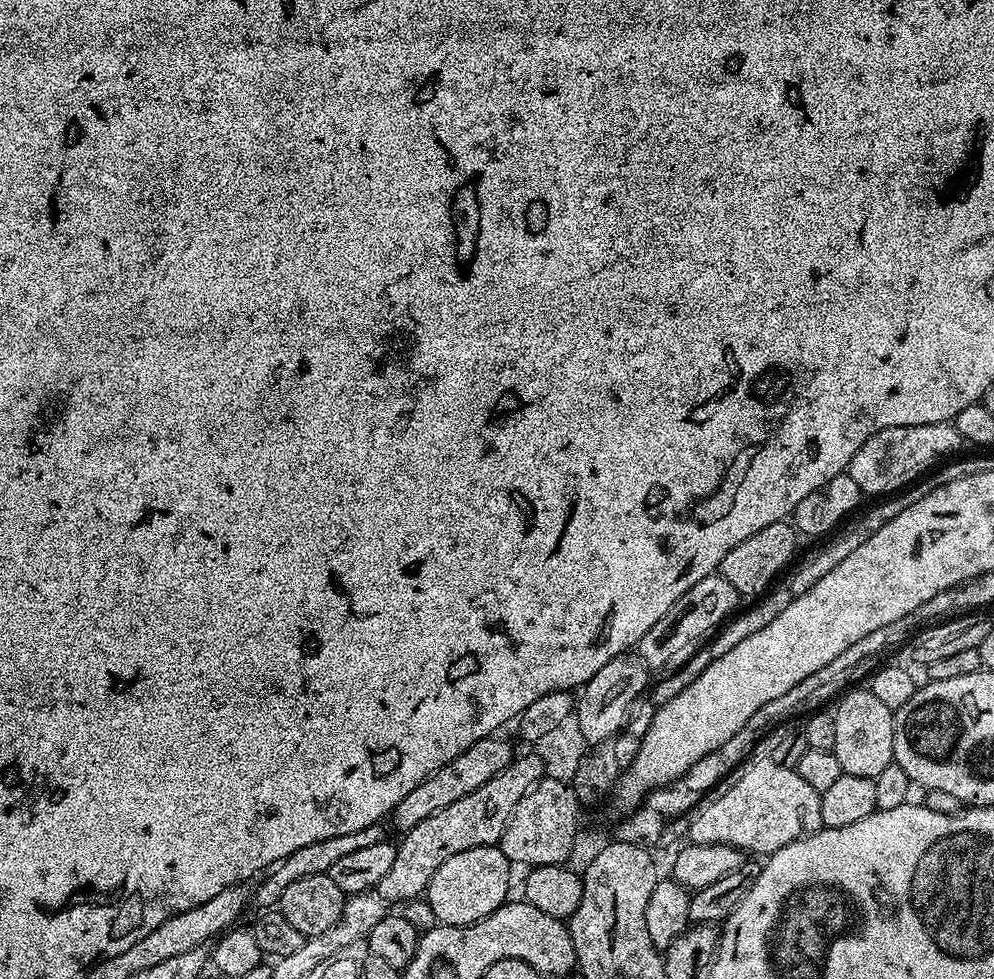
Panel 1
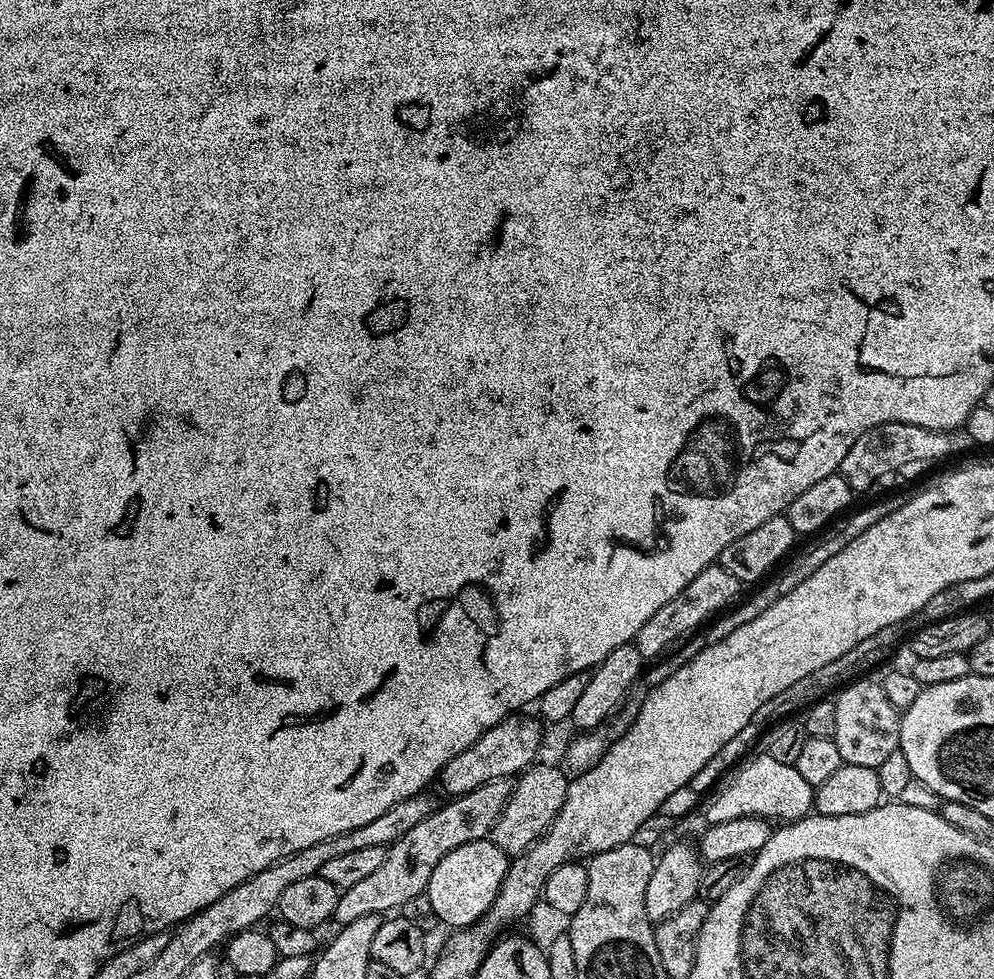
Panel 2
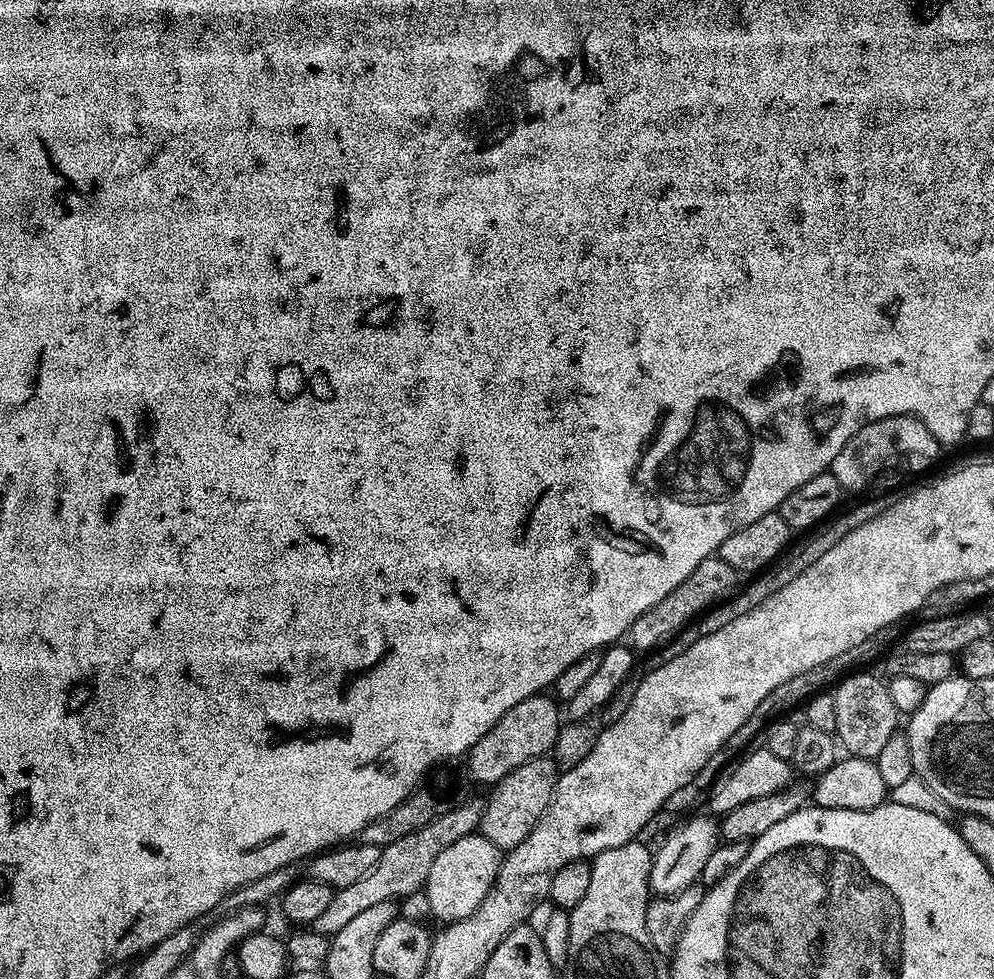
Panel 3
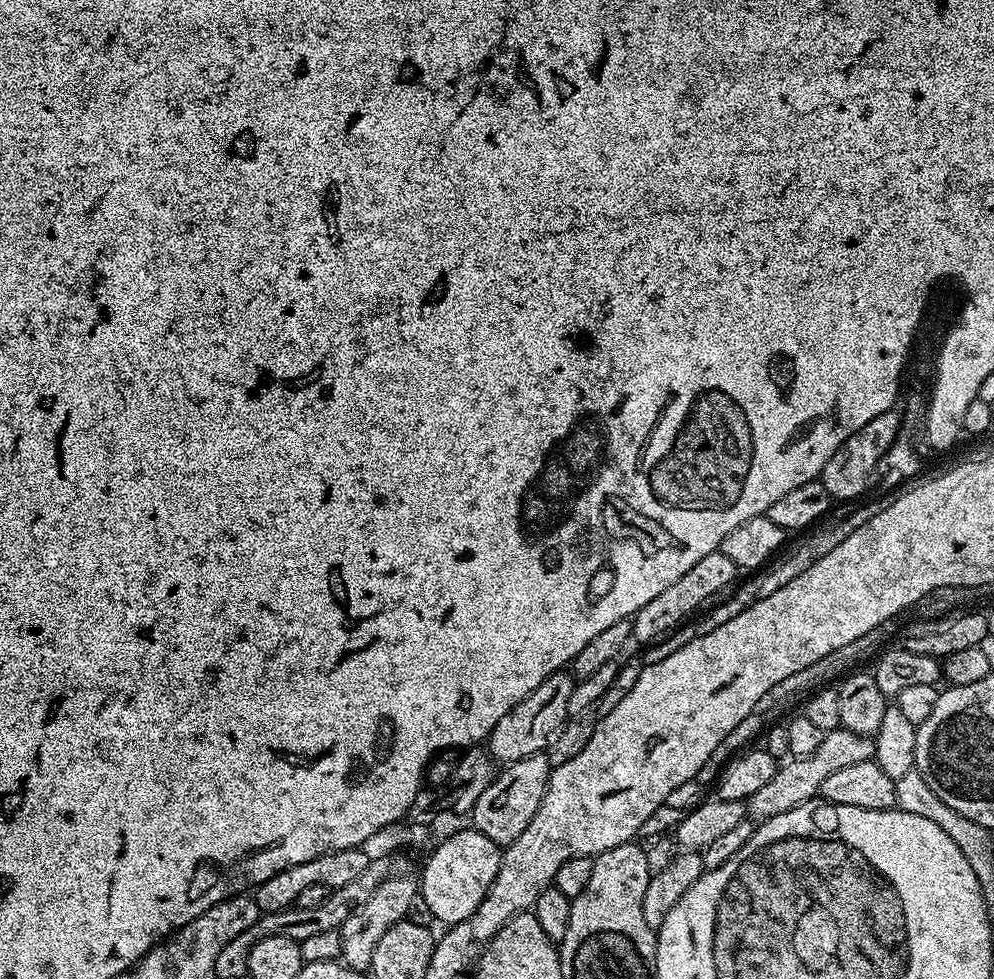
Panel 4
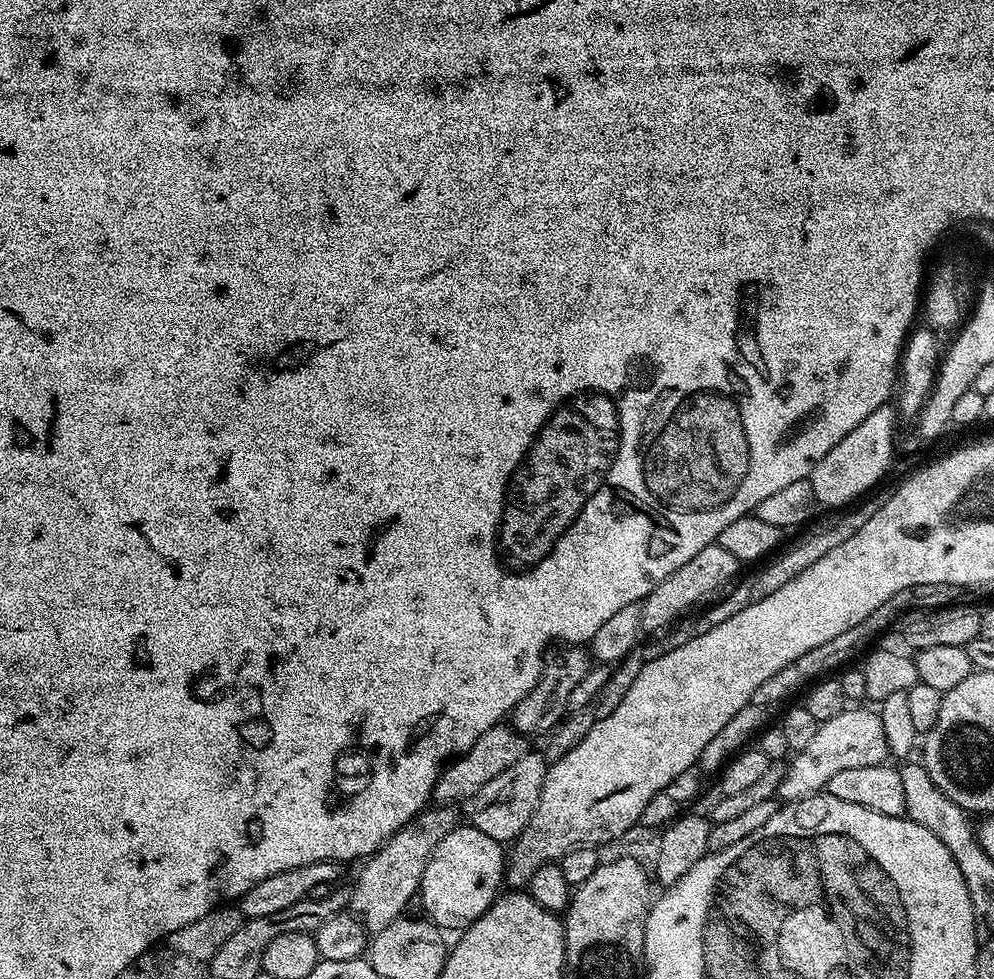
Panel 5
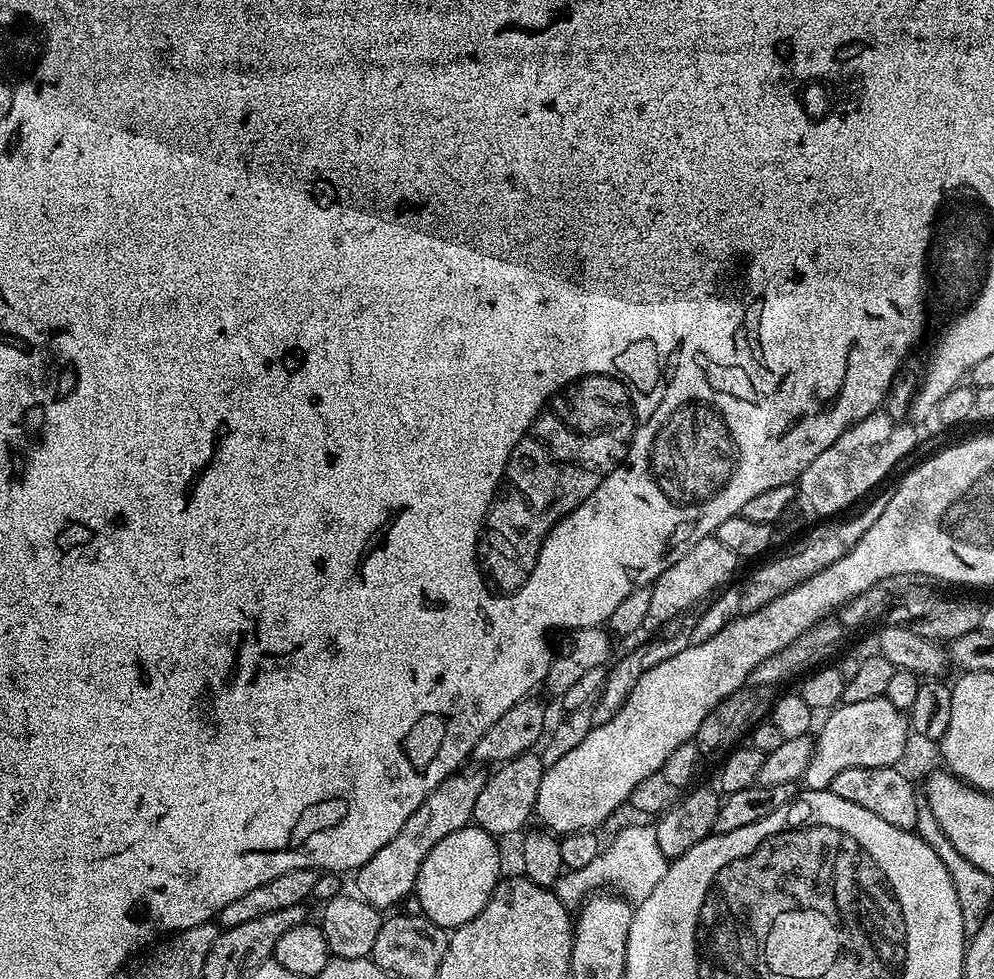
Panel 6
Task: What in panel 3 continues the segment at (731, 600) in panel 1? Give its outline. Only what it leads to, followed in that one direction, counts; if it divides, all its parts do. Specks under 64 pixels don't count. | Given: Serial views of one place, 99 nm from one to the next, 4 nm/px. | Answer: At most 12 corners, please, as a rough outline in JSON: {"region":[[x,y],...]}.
{"region":[[706,558],[630,626],[637,653],[666,643],[738,588],[734,566]]}

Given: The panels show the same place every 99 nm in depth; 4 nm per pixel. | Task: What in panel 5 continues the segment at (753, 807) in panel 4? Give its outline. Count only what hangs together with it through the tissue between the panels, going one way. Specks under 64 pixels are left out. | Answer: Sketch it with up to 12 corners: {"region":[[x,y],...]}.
{"region":[[849,706],[791,757],[776,790],[805,800],[889,759],[879,711]]}

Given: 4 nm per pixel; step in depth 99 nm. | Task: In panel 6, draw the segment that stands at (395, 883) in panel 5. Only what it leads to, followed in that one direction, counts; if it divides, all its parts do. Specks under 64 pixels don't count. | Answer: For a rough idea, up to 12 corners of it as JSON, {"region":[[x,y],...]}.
{"region":[[457,771],[355,873],[387,910],[413,895],[426,854],[473,823],[486,776]]}

